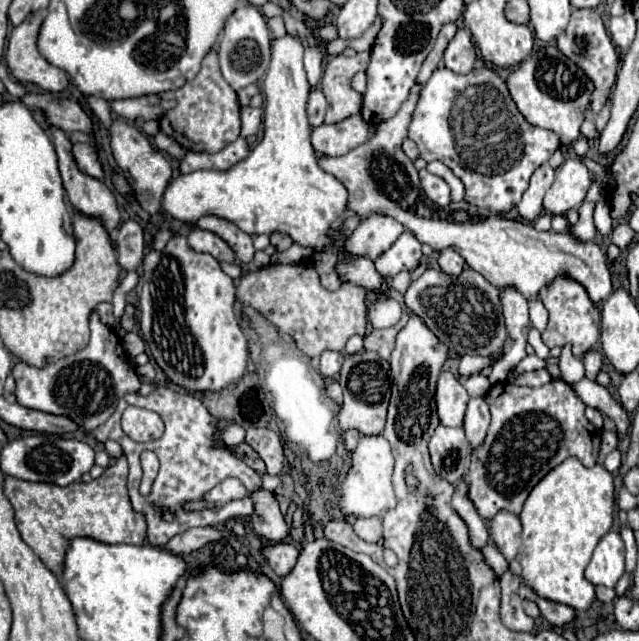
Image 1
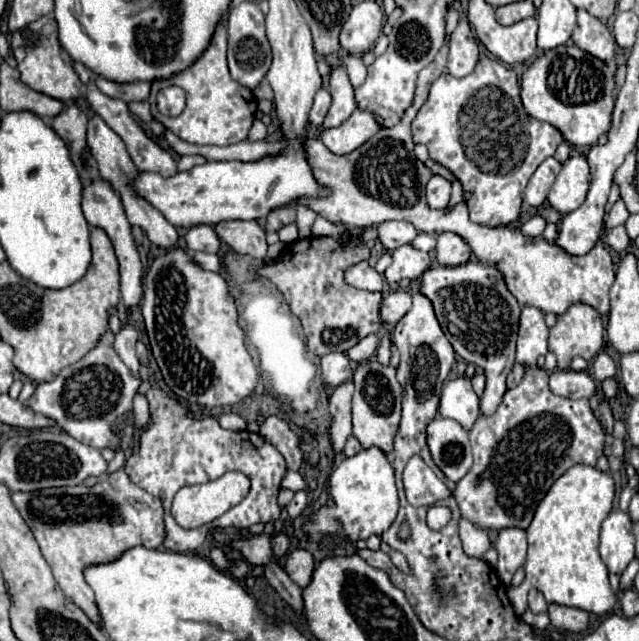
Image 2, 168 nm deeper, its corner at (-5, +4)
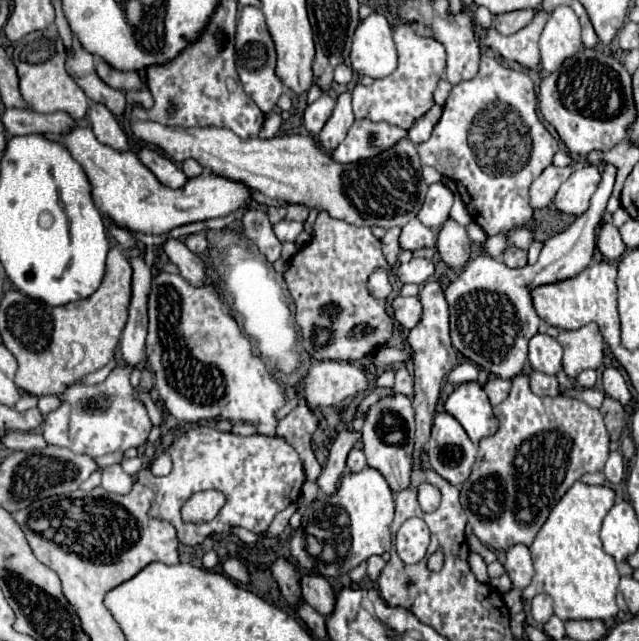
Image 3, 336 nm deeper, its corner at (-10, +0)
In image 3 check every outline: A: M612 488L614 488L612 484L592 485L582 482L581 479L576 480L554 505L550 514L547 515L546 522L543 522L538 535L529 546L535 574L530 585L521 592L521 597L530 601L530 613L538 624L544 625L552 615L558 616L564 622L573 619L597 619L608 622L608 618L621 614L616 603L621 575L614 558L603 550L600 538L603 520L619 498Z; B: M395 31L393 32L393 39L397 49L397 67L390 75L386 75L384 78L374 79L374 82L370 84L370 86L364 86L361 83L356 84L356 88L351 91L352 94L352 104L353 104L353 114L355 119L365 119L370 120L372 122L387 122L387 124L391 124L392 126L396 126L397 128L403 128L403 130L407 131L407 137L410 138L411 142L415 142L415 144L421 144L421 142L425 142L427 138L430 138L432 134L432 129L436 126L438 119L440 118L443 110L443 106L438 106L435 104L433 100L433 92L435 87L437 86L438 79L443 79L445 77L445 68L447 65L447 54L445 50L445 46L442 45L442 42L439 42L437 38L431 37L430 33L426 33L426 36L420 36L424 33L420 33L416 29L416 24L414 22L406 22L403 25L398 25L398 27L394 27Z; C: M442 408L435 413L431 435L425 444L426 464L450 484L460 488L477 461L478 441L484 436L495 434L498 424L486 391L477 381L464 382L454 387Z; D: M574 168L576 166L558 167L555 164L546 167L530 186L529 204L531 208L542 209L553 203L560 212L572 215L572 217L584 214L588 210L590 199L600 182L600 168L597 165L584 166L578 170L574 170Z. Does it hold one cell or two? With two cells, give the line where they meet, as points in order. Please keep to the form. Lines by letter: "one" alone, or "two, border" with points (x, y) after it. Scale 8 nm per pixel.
A: two, border (530, 601), (536, 594), (546, 593), (551, 598), (553, 614)
B: two, border (434, 102), (413, 122), (407, 131)
C: two, border (443, 410), (449, 413), (476, 443)
D: two, border (574, 170), (559, 186), (552, 199), (553, 202)

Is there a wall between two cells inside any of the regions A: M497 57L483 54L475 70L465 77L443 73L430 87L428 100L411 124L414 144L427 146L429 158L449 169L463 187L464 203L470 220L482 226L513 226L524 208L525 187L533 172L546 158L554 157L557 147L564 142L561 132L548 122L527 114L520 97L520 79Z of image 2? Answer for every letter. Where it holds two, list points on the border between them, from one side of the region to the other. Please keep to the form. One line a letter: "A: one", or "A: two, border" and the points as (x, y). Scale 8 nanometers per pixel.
A: one

